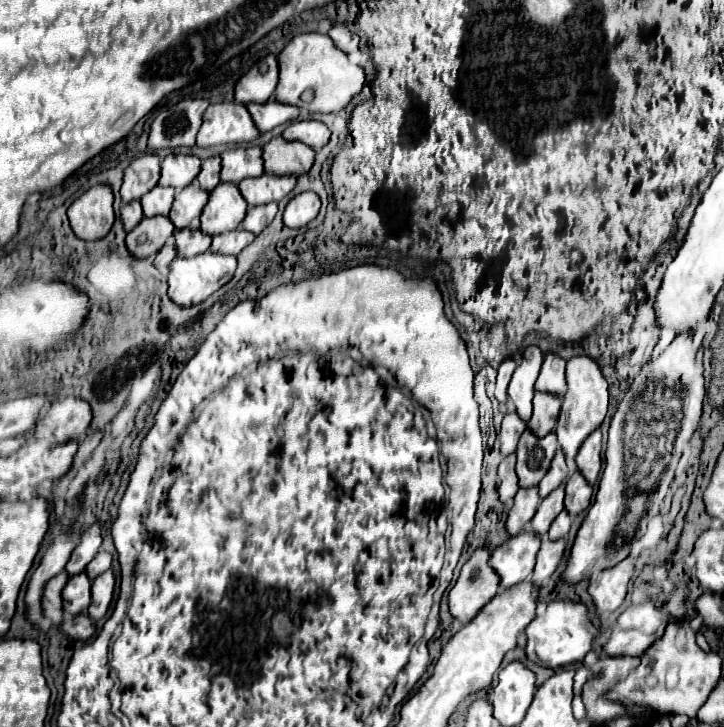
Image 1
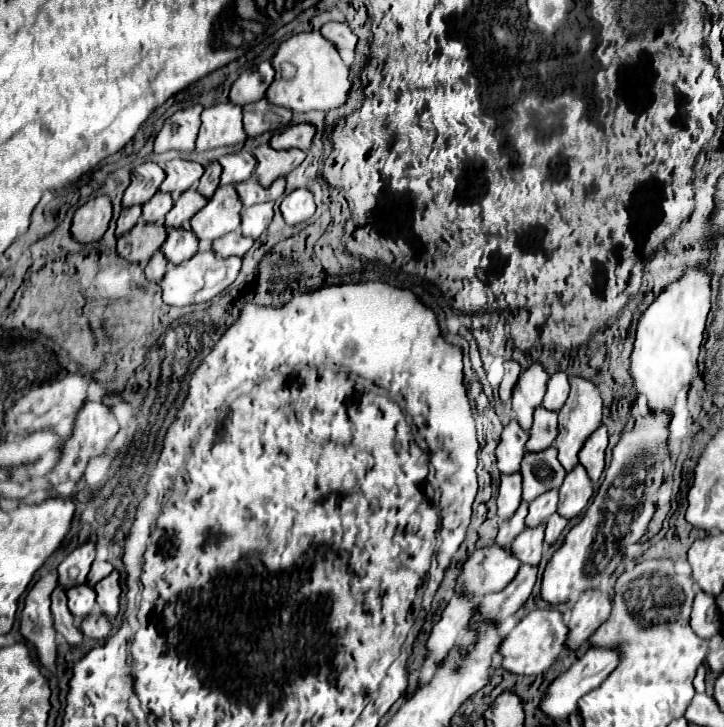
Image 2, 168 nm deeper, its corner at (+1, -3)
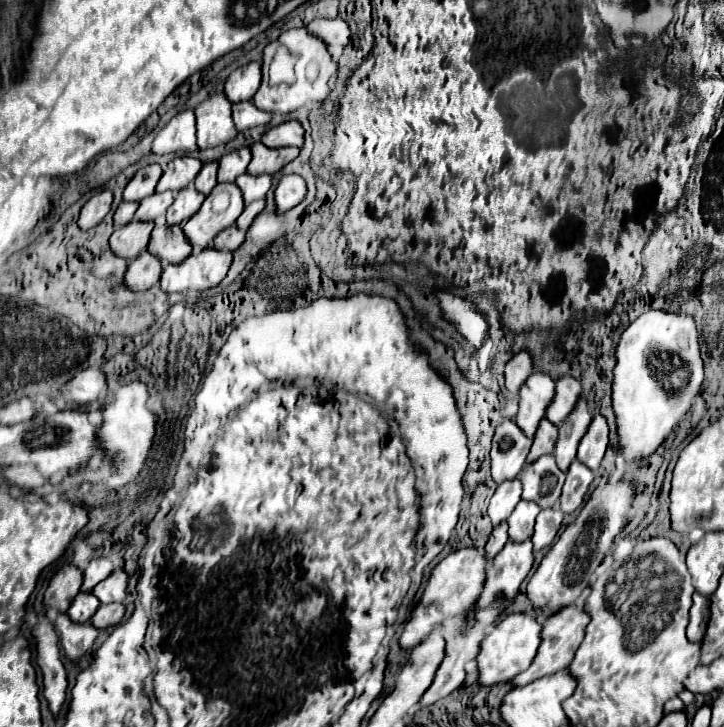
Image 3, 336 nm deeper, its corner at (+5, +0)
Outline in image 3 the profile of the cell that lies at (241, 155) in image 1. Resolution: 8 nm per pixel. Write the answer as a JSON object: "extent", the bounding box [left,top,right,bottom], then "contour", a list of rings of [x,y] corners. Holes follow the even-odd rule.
{"extent":[219,147,251,183],"contour":[[[241,147],[237,151],[227,153],[219,161],[219,181],[221,183],[233,183],[243,171],[247,171],[247,165],[251,161],[251,151],[249,147]]]}

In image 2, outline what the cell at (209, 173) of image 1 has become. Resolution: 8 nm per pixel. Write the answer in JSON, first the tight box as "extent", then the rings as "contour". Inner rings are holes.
{"extent":[197,162,221,198],"contour":[[[211,162],[211,164],[205,168],[205,172],[203,172],[201,180],[199,180],[197,192],[199,192],[201,196],[205,196],[205,198],[211,198],[213,192],[217,190],[217,186],[219,186],[219,174],[221,174],[221,166],[219,166],[217,162]]]}

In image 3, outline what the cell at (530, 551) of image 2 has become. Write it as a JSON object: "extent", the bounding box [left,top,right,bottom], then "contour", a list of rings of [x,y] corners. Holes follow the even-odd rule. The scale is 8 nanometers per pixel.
{"extent":[475,539,533,605],"contour":[[[531,539],[523,543],[509,541],[503,547],[503,551],[487,565],[487,581],[475,605],[491,605],[491,601],[495,601],[495,593],[503,593],[503,597],[515,597],[531,565],[533,565]]]}

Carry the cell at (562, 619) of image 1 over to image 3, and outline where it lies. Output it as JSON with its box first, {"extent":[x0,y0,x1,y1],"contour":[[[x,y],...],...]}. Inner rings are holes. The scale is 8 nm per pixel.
{"extent":[477,613,541,685],"contour":[[[523,613],[507,615],[505,619],[501,619],[487,631],[487,637],[481,643],[479,657],[477,657],[479,683],[481,685],[507,683],[521,671],[527,671],[537,653],[539,643],[541,643],[541,625],[537,623],[537,619]]]}

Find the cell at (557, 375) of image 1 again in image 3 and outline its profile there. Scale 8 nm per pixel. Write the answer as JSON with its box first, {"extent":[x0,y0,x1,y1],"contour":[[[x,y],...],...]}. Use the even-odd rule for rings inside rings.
{"extent":[547,377,583,425],"contour":[[[563,377],[557,379],[557,389],[555,389],[555,399],[547,409],[547,419],[553,425],[559,425],[575,407],[575,403],[581,399],[583,387],[575,377]]]}

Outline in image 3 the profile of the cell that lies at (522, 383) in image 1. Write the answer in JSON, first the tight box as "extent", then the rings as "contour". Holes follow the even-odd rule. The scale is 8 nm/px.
{"extent":[517,373,555,439],"contour":[[[533,373],[525,381],[521,389],[517,425],[529,439],[533,439],[535,429],[539,427],[539,421],[545,417],[547,405],[551,405],[553,395],[555,395],[555,379],[551,379],[549,375]]]}

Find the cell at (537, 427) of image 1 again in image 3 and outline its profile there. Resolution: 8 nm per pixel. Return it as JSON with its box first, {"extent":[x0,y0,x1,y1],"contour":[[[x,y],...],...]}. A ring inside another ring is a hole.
{"extent":[527,419,557,465],"contour":[[[543,419],[541,425],[539,425],[539,429],[537,429],[537,433],[535,433],[533,447],[531,447],[531,453],[529,453],[529,457],[527,457],[527,465],[529,465],[531,461],[543,457],[543,455],[553,453],[555,441],[557,441],[557,427],[555,427],[551,421]]]}

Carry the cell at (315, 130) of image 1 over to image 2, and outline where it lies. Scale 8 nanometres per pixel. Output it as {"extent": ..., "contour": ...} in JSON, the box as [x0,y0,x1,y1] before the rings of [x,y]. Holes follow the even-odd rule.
{"extent":[269,124,317,150],"contour":[[[293,124],[283,130],[277,130],[269,146],[275,150],[289,150],[289,148],[309,150],[315,134],[317,134],[317,128],[313,124]]]}

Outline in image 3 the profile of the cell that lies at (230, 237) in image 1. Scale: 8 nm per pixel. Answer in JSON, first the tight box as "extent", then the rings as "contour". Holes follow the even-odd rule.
{"extent":[215,225,245,251],"contour":[[[235,225],[223,229],[217,237],[215,237],[215,249],[221,249],[221,251],[235,251],[245,239],[245,231],[237,229]]]}

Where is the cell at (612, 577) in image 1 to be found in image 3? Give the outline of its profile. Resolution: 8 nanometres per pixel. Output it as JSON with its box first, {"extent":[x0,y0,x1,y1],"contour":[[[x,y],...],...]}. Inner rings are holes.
{"extent":[511,605,589,687],"contour":[[[569,605],[569,607],[561,609],[561,611],[557,611],[555,615],[551,615],[549,619],[545,619],[543,629],[541,629],[539,653],[535,655],[535,661],[531,663],[531,669],[527,669],[527,673],[519,673],[519,677],[511,679],[511,685],[513,687],[523,687],[523,685],[535,681],[537,677],[563,671],[563,667],[567,667],[571,663],[577,647],[581,645],[587,623],[589,623],[589,615],[585,611],[581,611],[581,609],[577,609],[575,605]]]}

